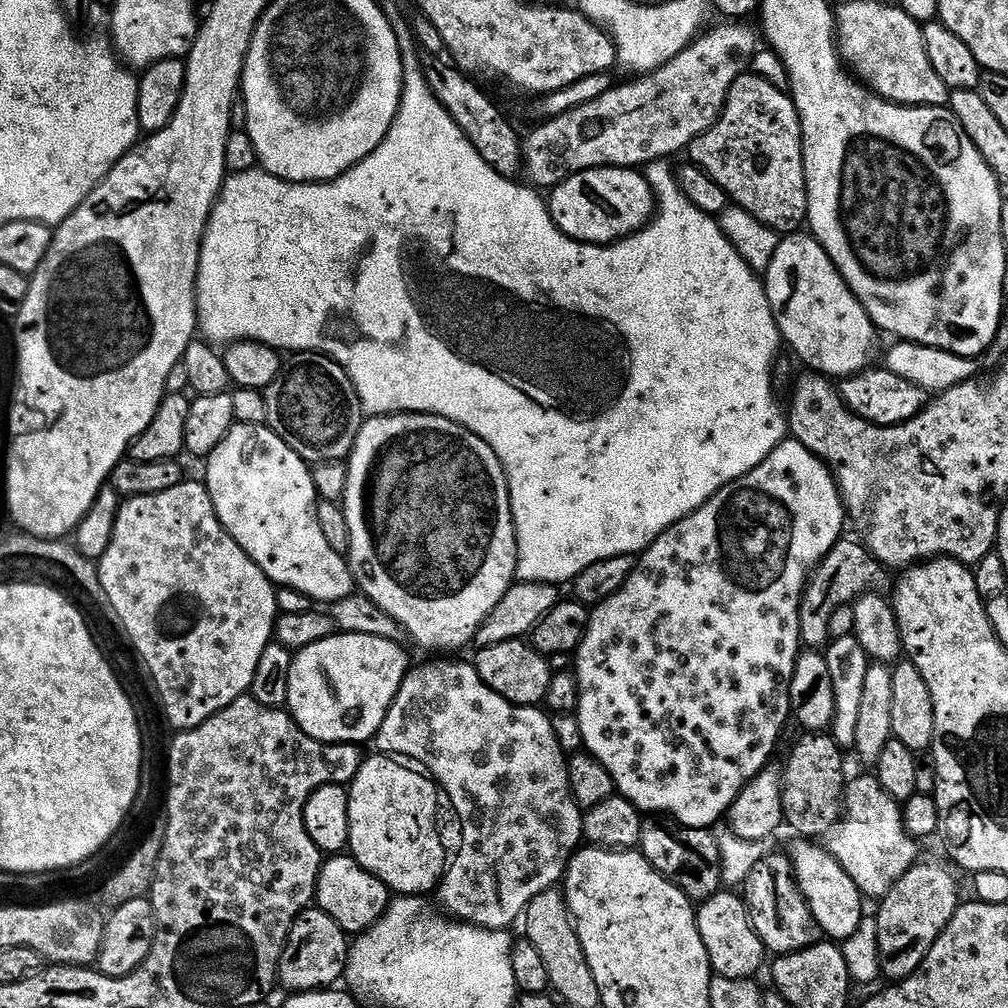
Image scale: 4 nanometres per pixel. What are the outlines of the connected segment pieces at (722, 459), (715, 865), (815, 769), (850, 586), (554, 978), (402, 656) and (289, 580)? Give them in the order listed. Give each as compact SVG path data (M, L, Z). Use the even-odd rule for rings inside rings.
M394 10L388 12L388 20L392 23L398 42L400 53L404 55L404 96L400 100L400 109L386 134L384 141L374 151L362 158L350 170L346 170L338 178L326 180L323 184L295 184L289 180L278 178L274 174L264 171L257 166L245 172L231 173L220 187L220 196L216 205L212 207L212 216L208 219L208 225L204 231L204 241L200 247L200 265L196 275L196 319L199 331L205 341L216 346L227 346L235 344L237 340L257 340L266 346L275 348L284 354L295 354L298 352L323 352L325 356L331 356L348 371L353 386L360 399L365 413L372 416L390 416L393 412L425 412L427 416L441 416L482 438L486 446L494 450L496 457L500 459L502 475L508 485L508 497L512 503L512 521L516 527L516 545L520 559L516 561L516 574L521 581L530 584L555 584L564 586L564 583L575 581L586 566L594 566L594 562L602 562L602 558L618 558L619 556L636 556L649 548L663 532L670 526L674 526L679 520L696 512L710 499L718 490L722 490L730 482L750 474L763 460L771 454L780 443L789 435L788 418L785 409L780 409L776 401L776 392L772 389L772 367L776 364L776 355L782 349L782 337L780 328L776 325L776 319L772 313L772 307L768 301L768 291L764 289L763 279L752 271L752 267L734 250L734 246L726 238L724 231L720 229L717 217L708 215L707 212L698 210L694 202L690 202L688 194L680 189L677 173L667 159L654 160L643 169L644 177L648 179L648 185L652 187L652 195L658 198L658 207L651 220L638 232L631 236L625 236L623 240L615 244L579 244L578 241L570 239L552 220L548 212L545 197L539 191L531 187L519 188L516 182L509 177L498 174L474 150L470 138L462 134L458 122L450 118L448 111L434 98L430 86L424 77L424 68L421 57L415 56L418 52L418 44L414 39L413 29Z
M668 818L645 819L639 851L670 882L674 882L694 902L703 902L722 888L722 866L718 842L707 828L686 828Z
M804 734L800 744L792 748L792 757L788 760L788 772L783 773L784 814L787 827L796 831L800 838L827 833L842 814L842 797L846 791L846 779L840 773L843 766L842 749L828 734Z
M841 538L821 558L820 563L812 569L808 583L804 585L804 593L800 599L800 638L803 647L808 650L820 650L830 640L830 617L838 606L852 604L857 596L864 595L873 587L872 584L880 576L882 565L863 543Z
M549 890L538 894L538 898L530 902L522 920L523 923L528 923L526 939L538 946L538 954L542 954L546 970L550 970L550 988L553 993L559 988L598 988L598 982L594 982L594 974L590 974L586 954L580 949L580 939L576 926L572 923L572 913L568 910L563 891Z
M337 631L322 638L322 642L314 642L314 646L306 646L295 653L290 666L290 694L286 708L296 725L310 734L310 738L327 744L360 746L363 740L371 741L410 671L408 656L398 645L396 640L374 638L374 634Z
M235 423L230 434L226 434L223 444L208 455L206 464L208 469L203 479L224 531L231 534L234 542L242 546L242 550L246 550L249 558L268 575L273 585L298 590L314 602L335 602L353 595L354 581L347 559L333 550L330 542L326 542L322 529L318 527L318 497L311 467L301 456L294 454L294 450L290 450L290 446L286 446L278 434L263 424Z

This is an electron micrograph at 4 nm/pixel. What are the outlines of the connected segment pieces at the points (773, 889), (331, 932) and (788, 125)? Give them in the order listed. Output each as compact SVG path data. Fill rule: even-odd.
M773 854L762 858L762 862L750 870L750 878L742 885L742 899L748 906L748 917L752 919L754 930L769 953L797 952L821 943L820 927L810 910L808 899L800 889L787 855Z
M309 906L304 909L304 913L294 922L294 926L290 930L288 940L284 943L284 953L280 959L280 970L278 980L281 985L285 984L289 989L289 993L297 992L314 992L317 990L328 990L339 980L345 979L348 970L348 953L350 951L349 933L342 930L342 926L338 926L338 922L334 922L334 918L330 918L330 914L326 914L318 906Z
M721 112L719 120L710 130L706 130L686 149L691 163L714 178L722 190L726 190L729 201L740 196L754 209L763 224L769 224L781 234L796 234L801 231L801 224L806 220L806 207L800 200L808 200L808 192L800 192L806 186L804 177L804 139L800 116L728 116Z

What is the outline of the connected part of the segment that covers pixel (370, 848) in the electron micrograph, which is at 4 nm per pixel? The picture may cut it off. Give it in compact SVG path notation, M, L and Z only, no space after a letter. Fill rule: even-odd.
M372 754L369 760L367 757L361 763L358 774L352 779L348 788L350 855L370 874L377 876L389 890L401 897L420 898L423 897L423 892L435 893L446 871L444 844L440 841L439 830L436 829L436 807L439 806L440 800L442 804L442 796L436 781L423 771L383 754Z

